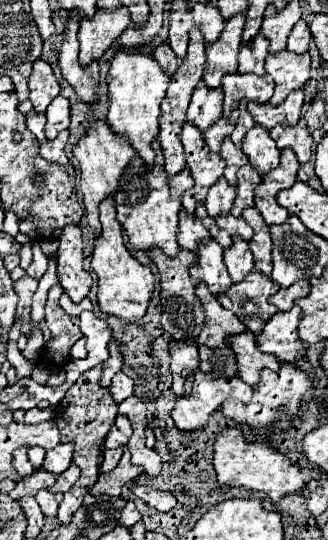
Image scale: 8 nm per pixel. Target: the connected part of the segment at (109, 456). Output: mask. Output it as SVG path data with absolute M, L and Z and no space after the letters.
M123 448L105 450L105 452L103 452L103 464L101 464L101 472L111 472L111 470L117 466L117 462L119 462L121 454L123 454Z

